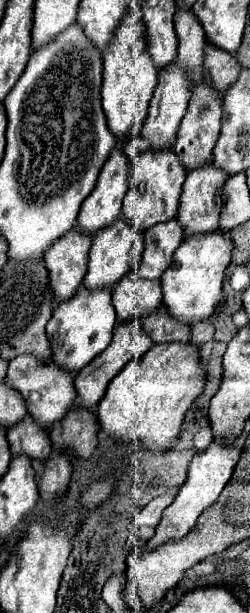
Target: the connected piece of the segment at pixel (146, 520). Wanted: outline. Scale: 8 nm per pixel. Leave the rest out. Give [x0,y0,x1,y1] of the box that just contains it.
[134,492,174,528]

